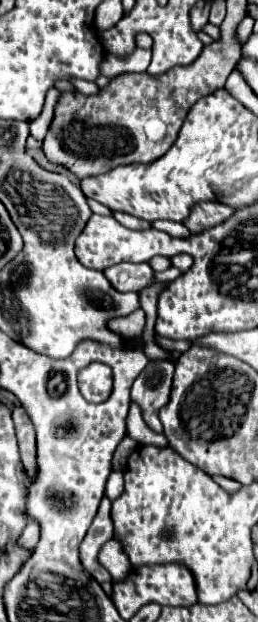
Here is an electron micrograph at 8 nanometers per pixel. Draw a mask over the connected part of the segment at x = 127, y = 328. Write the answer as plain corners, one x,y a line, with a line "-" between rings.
135,310
133,314
129,316
123,316
123,318
113,318
111,322
107,322
109,330
123,336
125,340
129,338
141,338
143,334
143,326
145,326
145,314
143,310

